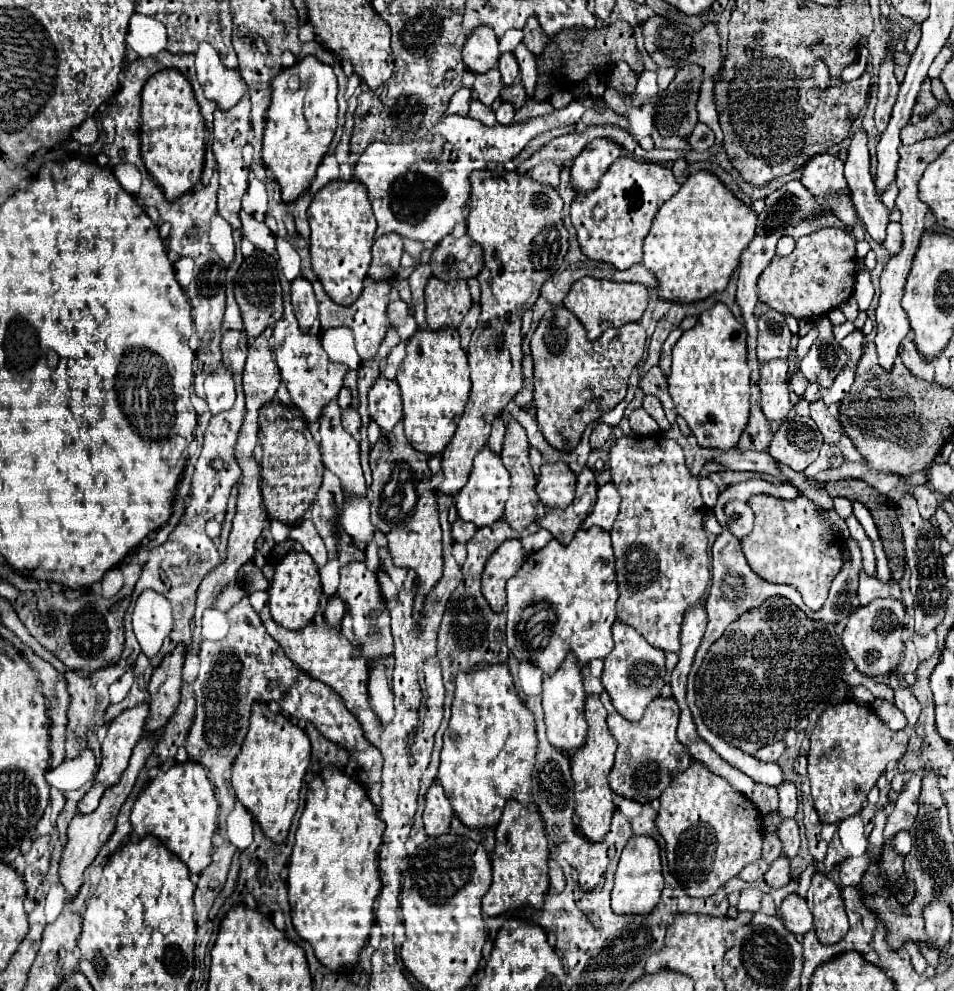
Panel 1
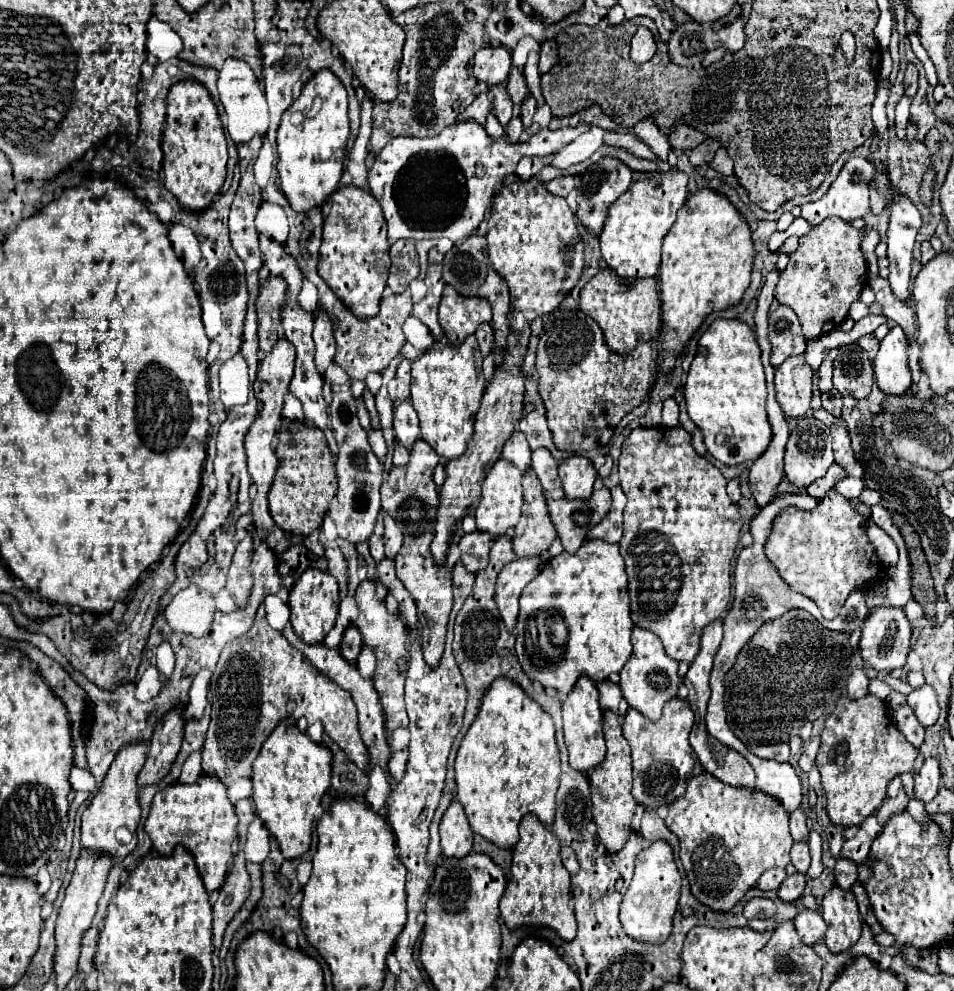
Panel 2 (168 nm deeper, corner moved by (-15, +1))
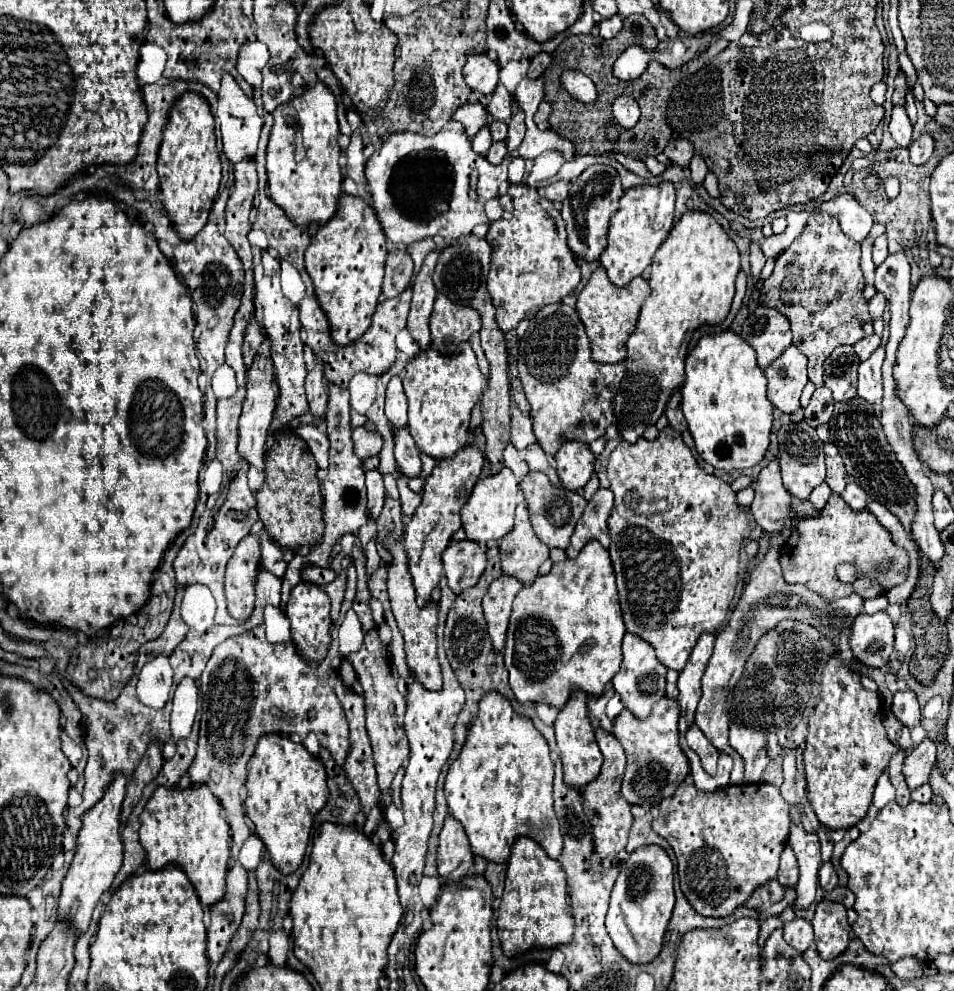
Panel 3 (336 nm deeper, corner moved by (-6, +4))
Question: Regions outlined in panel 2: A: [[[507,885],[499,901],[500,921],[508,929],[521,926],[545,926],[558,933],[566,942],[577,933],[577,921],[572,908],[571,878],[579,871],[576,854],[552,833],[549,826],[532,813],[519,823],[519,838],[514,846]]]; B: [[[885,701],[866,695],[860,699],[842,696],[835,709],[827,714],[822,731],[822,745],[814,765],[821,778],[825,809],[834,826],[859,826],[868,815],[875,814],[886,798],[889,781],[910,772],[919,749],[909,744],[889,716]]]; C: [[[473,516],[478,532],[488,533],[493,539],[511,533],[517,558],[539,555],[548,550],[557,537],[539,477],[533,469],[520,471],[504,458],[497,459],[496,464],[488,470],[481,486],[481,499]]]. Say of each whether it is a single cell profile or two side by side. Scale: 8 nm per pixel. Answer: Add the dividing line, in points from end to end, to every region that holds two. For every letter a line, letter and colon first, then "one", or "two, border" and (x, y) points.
A: two, border (561, 844), (561, 863), (571, 877)
B: one
C: two, border (523, 472), (520, 515), (511, 533)

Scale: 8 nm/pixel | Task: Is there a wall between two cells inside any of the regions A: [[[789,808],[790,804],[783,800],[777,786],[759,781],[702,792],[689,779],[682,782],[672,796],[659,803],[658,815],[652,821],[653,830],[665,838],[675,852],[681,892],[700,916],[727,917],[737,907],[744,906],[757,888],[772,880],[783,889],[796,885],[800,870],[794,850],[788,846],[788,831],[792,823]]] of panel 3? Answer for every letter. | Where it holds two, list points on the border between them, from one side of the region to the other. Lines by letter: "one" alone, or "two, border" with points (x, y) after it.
A: two, border (787, 845), (779, 856), (776, 879)

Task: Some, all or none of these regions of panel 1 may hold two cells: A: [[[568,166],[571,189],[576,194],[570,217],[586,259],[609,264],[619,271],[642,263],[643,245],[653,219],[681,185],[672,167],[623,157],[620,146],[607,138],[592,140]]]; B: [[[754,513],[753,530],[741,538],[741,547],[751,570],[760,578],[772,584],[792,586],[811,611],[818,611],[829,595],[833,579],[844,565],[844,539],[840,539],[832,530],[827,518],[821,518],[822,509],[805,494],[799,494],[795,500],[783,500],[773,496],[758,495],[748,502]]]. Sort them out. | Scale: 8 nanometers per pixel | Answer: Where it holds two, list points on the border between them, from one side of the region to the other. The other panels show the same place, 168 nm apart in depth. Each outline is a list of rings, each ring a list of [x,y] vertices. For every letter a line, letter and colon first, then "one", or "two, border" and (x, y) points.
A: two, border (621, 156), (604, 172), (596, 188), (591, 192), (576, 195)
B: one

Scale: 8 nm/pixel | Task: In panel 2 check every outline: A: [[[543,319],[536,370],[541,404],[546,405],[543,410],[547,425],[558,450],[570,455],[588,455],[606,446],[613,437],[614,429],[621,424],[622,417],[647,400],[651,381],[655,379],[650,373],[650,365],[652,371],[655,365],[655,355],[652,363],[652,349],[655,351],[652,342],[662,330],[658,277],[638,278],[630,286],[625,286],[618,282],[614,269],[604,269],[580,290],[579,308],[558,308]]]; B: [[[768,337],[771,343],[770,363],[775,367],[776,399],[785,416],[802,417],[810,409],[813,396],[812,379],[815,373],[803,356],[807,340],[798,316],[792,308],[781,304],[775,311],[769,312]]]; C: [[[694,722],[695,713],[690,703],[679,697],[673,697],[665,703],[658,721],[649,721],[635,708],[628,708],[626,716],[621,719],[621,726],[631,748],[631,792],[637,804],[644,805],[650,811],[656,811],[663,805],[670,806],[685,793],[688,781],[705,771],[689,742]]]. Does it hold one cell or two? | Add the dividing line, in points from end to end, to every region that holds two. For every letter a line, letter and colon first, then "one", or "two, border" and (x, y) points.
A: two, border (579, 308), (598, 325), (603, 341), (619, 354), (630, 352), (640, 342), (651, 343)
B: two, border (802, 356), (790, 356), (775, 368)
C: one

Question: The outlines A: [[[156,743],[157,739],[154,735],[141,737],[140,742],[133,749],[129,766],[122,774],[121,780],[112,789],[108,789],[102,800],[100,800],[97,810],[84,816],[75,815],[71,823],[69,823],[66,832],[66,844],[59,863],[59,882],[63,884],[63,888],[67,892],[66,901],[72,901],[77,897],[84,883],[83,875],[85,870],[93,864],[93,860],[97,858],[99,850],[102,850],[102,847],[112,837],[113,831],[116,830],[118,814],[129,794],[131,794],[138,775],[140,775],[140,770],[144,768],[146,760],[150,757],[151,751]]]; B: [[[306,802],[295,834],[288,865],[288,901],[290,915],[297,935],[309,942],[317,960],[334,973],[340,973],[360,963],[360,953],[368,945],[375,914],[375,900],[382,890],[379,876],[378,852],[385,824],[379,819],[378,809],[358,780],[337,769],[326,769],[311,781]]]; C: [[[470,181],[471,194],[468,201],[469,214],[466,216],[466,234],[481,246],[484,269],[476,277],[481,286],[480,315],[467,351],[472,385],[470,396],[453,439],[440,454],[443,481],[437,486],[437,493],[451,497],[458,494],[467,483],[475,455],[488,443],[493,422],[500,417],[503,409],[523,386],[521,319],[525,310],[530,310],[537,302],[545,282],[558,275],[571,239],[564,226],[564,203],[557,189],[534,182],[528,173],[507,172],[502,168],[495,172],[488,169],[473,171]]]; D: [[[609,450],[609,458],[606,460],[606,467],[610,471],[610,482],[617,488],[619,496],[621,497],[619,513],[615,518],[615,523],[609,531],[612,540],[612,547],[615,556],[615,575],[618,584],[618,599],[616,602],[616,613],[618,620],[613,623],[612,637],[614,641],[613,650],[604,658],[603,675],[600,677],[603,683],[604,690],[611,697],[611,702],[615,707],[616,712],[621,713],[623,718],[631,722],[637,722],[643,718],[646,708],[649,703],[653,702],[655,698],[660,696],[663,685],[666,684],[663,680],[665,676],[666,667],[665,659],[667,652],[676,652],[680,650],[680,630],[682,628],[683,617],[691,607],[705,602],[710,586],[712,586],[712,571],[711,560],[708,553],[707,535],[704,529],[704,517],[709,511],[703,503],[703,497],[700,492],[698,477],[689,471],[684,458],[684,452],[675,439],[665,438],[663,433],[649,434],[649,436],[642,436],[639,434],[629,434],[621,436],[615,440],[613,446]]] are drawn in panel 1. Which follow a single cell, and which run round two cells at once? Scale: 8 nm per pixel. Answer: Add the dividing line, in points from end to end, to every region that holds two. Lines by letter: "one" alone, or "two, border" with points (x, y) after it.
A: one
B: one
C: one
D: two, border (618, 619), (632, 626), (651, 645), (665, 653)

